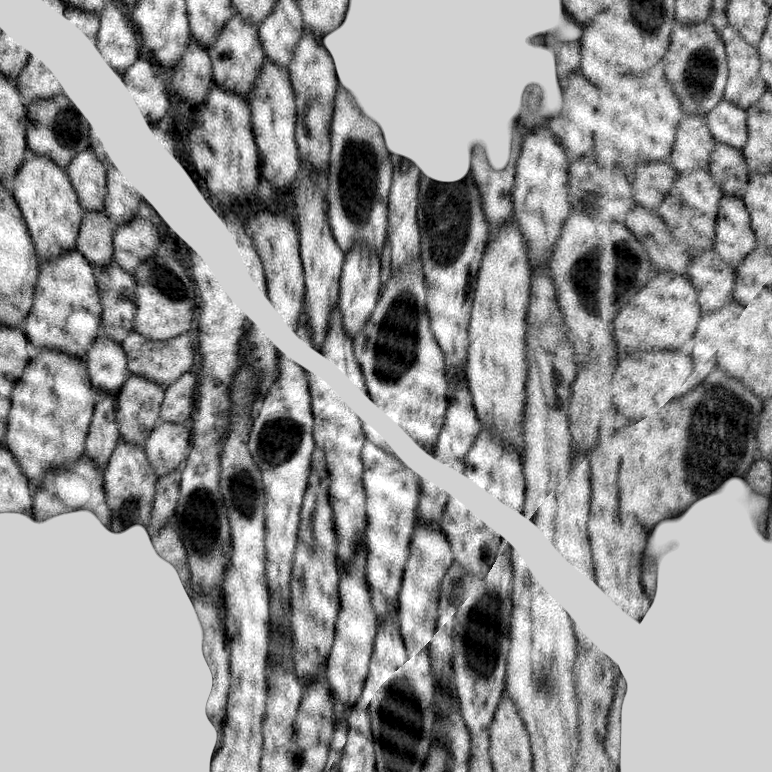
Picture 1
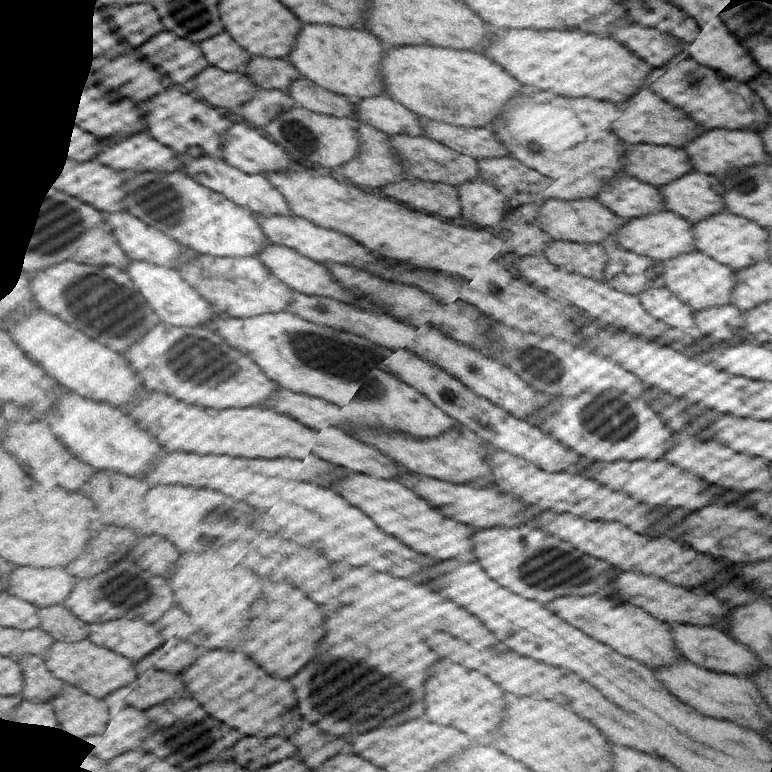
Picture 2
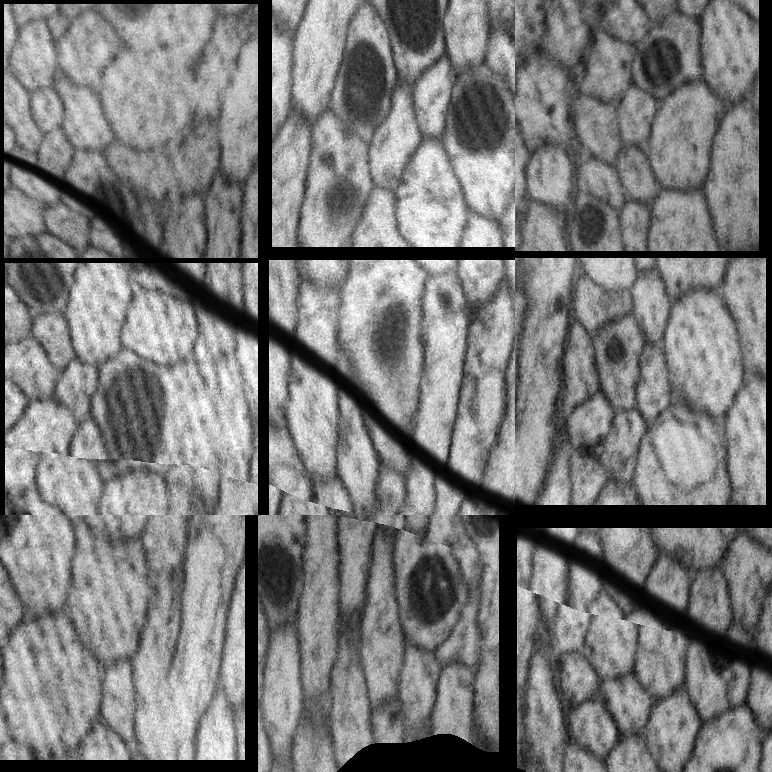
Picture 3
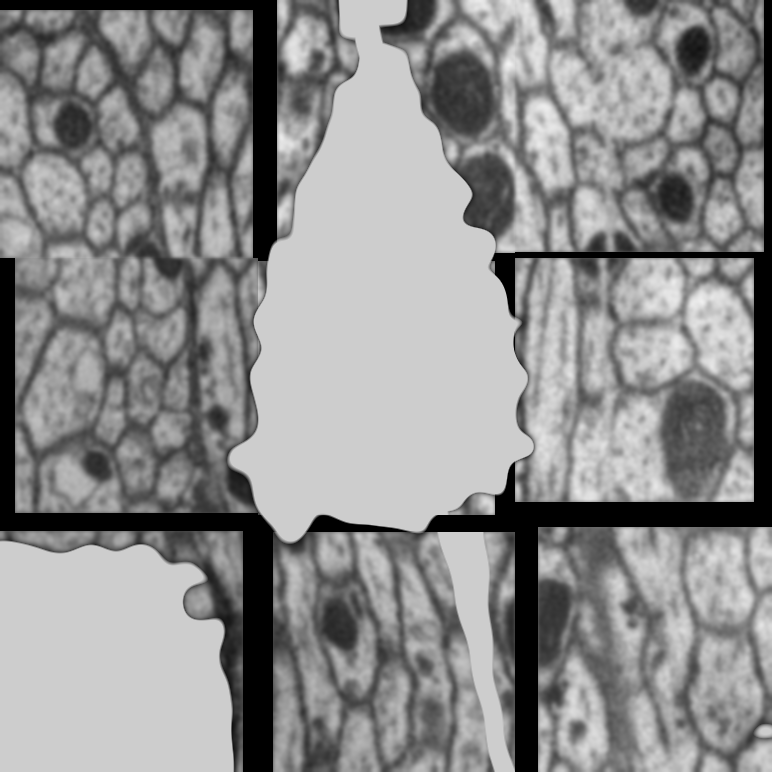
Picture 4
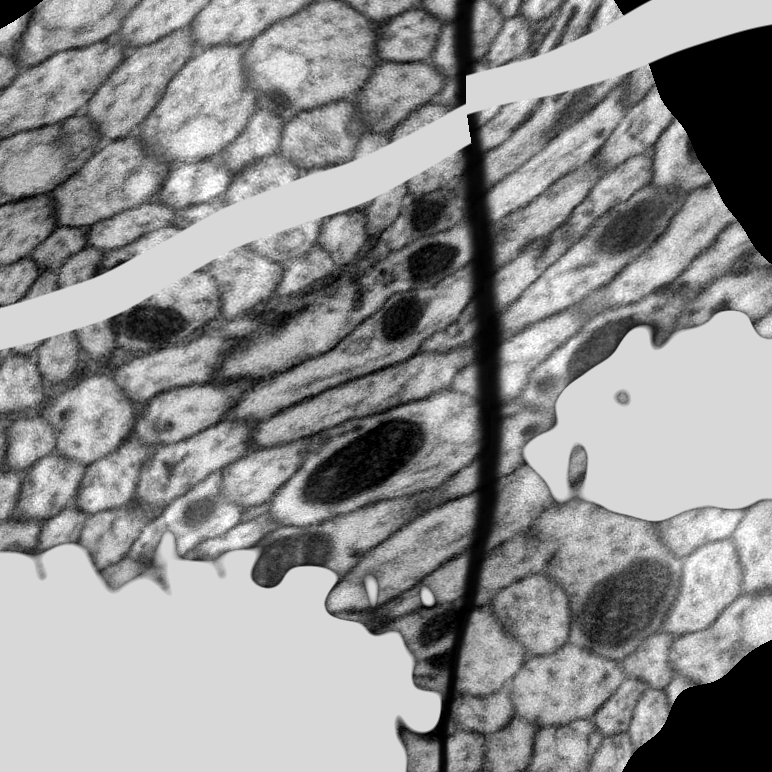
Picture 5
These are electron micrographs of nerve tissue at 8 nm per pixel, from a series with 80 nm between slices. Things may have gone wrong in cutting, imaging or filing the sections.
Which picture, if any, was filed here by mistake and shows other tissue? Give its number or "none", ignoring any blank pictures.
none

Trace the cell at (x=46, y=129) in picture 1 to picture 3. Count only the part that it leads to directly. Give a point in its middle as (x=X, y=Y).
(x=667, y=56)

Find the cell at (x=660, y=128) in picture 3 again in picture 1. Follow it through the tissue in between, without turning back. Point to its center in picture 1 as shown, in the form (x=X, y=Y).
(x=45, y=197)

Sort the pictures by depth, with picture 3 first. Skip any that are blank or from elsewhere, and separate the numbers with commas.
3, 2, 4, 5, 1

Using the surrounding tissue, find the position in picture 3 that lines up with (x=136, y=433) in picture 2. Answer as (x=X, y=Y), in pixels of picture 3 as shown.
(x=251, y=173)

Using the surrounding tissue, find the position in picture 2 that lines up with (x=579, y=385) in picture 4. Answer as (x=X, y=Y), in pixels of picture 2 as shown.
(x=343, y=565)

